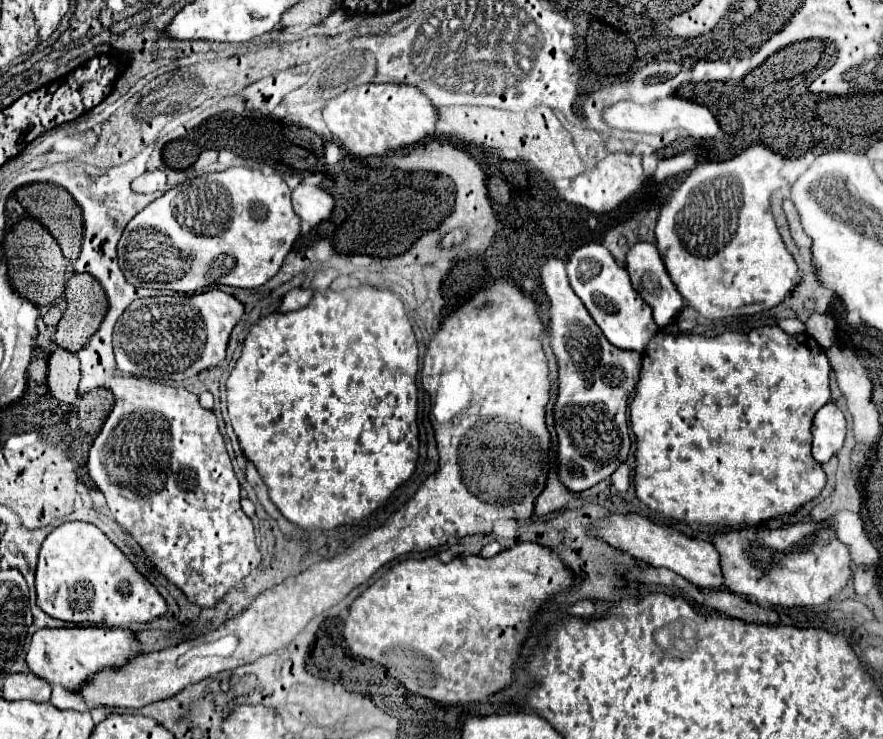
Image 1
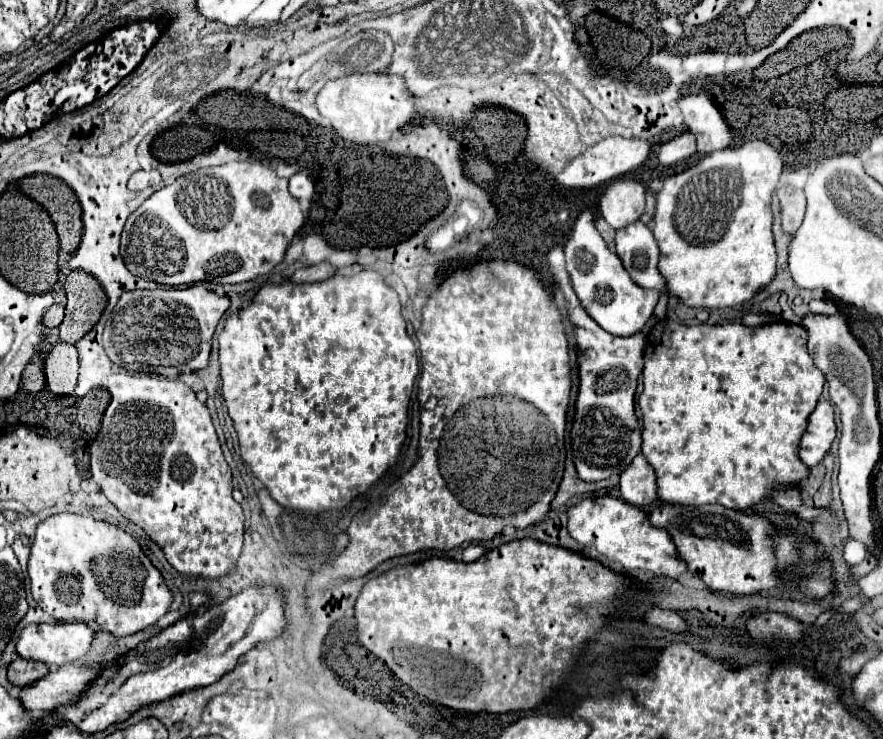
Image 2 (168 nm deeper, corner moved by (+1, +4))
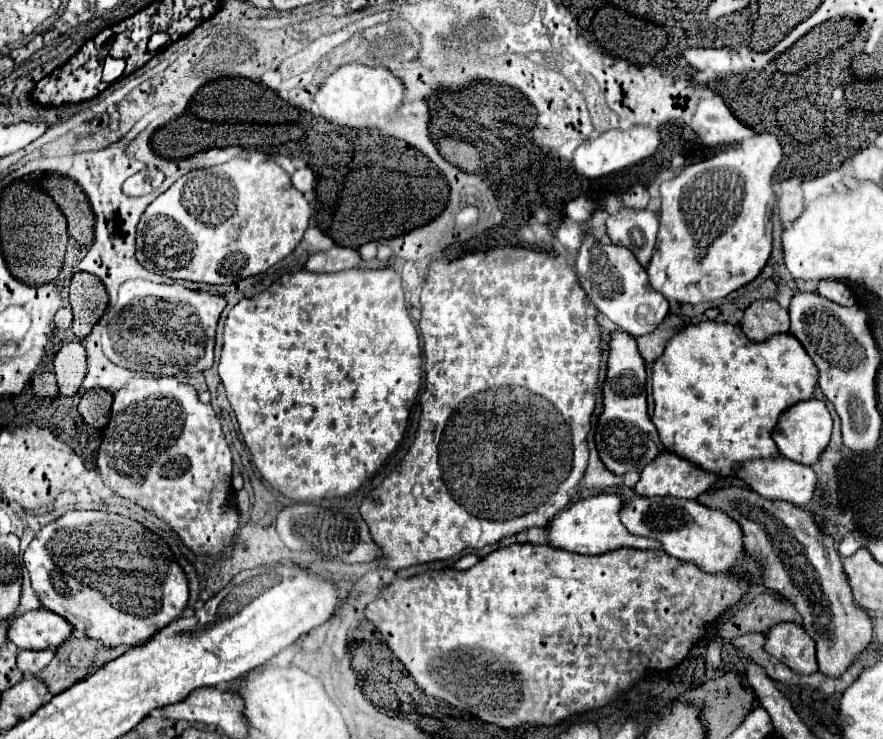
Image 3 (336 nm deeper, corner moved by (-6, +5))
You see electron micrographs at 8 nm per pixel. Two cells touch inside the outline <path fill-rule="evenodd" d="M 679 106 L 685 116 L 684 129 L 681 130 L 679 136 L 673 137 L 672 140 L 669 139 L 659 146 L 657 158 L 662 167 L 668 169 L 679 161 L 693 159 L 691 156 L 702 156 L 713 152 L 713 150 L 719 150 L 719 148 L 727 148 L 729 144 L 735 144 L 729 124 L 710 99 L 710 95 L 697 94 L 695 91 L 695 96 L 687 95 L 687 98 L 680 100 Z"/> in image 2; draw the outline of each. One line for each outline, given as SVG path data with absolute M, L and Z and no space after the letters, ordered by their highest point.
M697 94L680 100L681 112L685 116L684 130L696 138L696 153L709 154L719 148L735 144L732 130L723 114L710 99L710 95Z
M683 129L679 136L659 146L657 158L660 165L668 169L679 161L693 159L691 156L697 156L696 138Z

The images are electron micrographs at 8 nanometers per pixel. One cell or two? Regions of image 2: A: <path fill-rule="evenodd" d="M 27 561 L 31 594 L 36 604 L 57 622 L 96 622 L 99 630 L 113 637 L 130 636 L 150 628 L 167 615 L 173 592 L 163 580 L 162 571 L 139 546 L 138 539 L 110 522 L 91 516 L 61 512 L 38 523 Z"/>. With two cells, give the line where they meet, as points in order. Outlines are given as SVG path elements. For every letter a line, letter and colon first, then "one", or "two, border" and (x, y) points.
A: one

